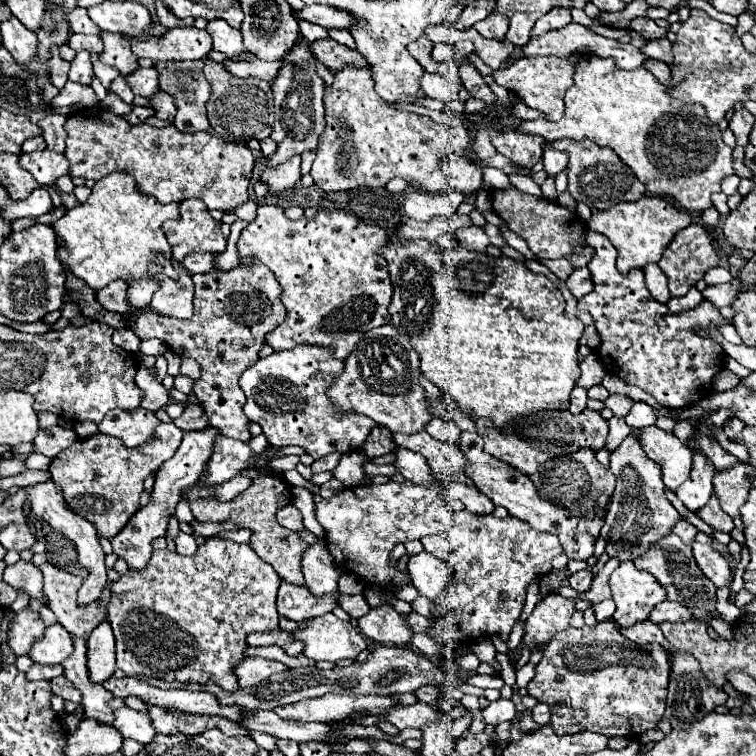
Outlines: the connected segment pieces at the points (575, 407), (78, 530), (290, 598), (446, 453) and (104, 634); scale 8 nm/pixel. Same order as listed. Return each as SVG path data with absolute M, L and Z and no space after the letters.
M575 387L573 389L573 393L571 393L571 405L569 405L569 411L573 413L573 415L577 415L577 413L581 413L585 407L587 407L587 389L583 389L583 387Z
M53 481L29 485L29 487L25 487L25 493L27 493L27 501L31 505L31 511L39 519L47 521L51 527L55 527L57 531L61 531L65 537L69 537L75 543L77 553L79 553L79 563L89 571L89 577L85 579L83 587L79 589L79 605L87 605L87 603L99 599L103 589L105 589L105 585L107 585L107 569L105 569L105 553L103 553L103 549L99 545L95 527L87 519L83 519L83 517L79 517L79 515L75 515L73 511L67 509L63 493L61 493L61 489Z
M283 581L277 593L279 615L297 623L329 613L333 611L333 607L335 607L333 597L315 597L305 585L297 587L297 585L289 585Z
M427 431L413 433L413 435L393 435L395 443L399 447L417 451L425 455L431 471L437 473L447 473L453 481L469 485L469 477L465 475L465 457L461 455L461 449L457 445L441 443L433 439Z
M103 621L101 625L91 631L91 637L87 639L87 657L89 657L89 677L95 683L103 683L113 675L117 669L115 663L115 639L113 629L109 627L109 621Z

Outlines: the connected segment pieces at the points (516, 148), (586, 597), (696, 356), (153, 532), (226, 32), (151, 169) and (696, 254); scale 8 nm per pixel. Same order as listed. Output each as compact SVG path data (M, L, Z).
M503 129L491 141L501 155L505 155L507 159L523 167L533 167L541 159L543 143L545 143L545 139L537 135L525 135L525 133L511 131L511 129Z
M609 559L609 563L605 563L605 567L599 571L599 575L593 577L593 583L589 587L589 591L583 591L577 595L577 599L581 601L589 601L589 603L601 603L605 599L611 599L611 589L609 589L609 575L615 571L615 567L619 565L617 559Z
M587 229L585 245L593 249L593 259L587 267L595 287L577 301L577 307L585 309L593 317L601 337L597 355L607 373L651 393L661 407L683 409L689 407L689 403L697 403L697 399L709 395L711 379L723 369L725 351L711 337L697 335L695 329L719 329L723 323L731 321L725 319L707 299L703 299L695 309L671 313L665 303L653 299L641 269L633 269L629 275L621 275L617 271L617 251L605 235Z
M207 427L205 431L183 433L183 443L179 445L177 453L169 461L165 461L163 467L155 475L155 487L153 487L153 495L151 495L149 505L141 507L133 515L133 519L123 527L121 535L115 535L111 539L113 553L117 557L125 559L131 569L141 571L141 569L147 567L147 563L153 555L151 541L165 535L169 515L175 513L175 505L181 501L181 491L185 487L191 487L193 483L197 483L197 479L201 477L201 471L205 471L205 463L209 461L209 451L213 449L213 439L217 439L217 435L221 435L221 433L213 431L213 427Z
M223 19L217 21L209 21L207 25L207 33L213 39L213 49L225 53L227 57L235 57L245 53L245 45L243 45L243 37L241 31L231 27L229 23L225 23Z
M107 111L97 113L95 117L87 113L73 113L65 123L65 131L69 135L67 147L65 147L65 157L71 163L69 177L103 179L105 175L123 171L135 179L137 189L141 193L155 197L159 203L179 203L185 199L201 199L207 205L207 209L231 211L239 203L247 201L247 189L249 189L255 159L251 149L245 145L223 141L211 133L187 135L187 133L181 133L175 125L167 125L161 129L151 127L147 123L131 125L131 123L125 123L125 119L115 113L107 117Z
M691 223L689 227L681 229L675 235L675 239L665 247L665 253L663 253L661 261L659 261L659 267L669 277L669 291L671 291L673 297L685 295L689 291L689 285L703 279L705 271L715 267L715 265L719 265L719 257L717 257L717 251L713 247L713 241L711 241L707 229L697 225L697 223Z

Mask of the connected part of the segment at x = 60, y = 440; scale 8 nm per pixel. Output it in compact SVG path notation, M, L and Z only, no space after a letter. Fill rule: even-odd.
M55 425L49 429L39 429L33 443L35 443L35 451L55 459L59 451L63 451L65 447L71 447L75 441L77 441L77 433L71 427Z

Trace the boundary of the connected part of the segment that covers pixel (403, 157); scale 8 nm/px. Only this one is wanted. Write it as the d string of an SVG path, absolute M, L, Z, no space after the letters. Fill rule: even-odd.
M369 65L345 67L335 71L333 77L333 83L325 85L323 97L327 127L311 167L315 185L325 193L335 193L357 187L385 187L389 179L403 177L429 193L445 189L441 159L449 153L453 127L391 107L377 95Z

